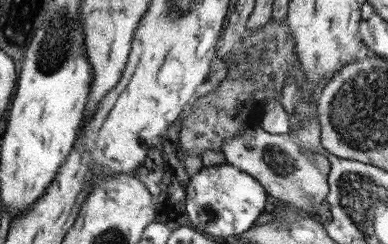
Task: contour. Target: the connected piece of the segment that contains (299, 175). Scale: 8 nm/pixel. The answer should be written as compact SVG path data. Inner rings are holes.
M260 125L244 129L242 134L223 141L221 153L226 163L241 169L253 177L267 193L268 198L276 198L292 207L297 207L306 216L313 216L313 211L322 203L328 193L327 173L329 161L324 154L317 156L300 155L296 141L288 134L270 135Z

